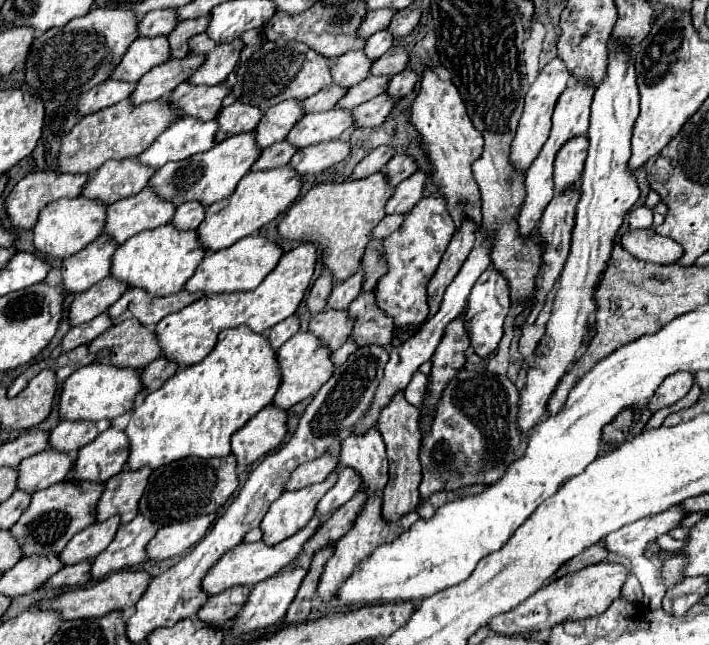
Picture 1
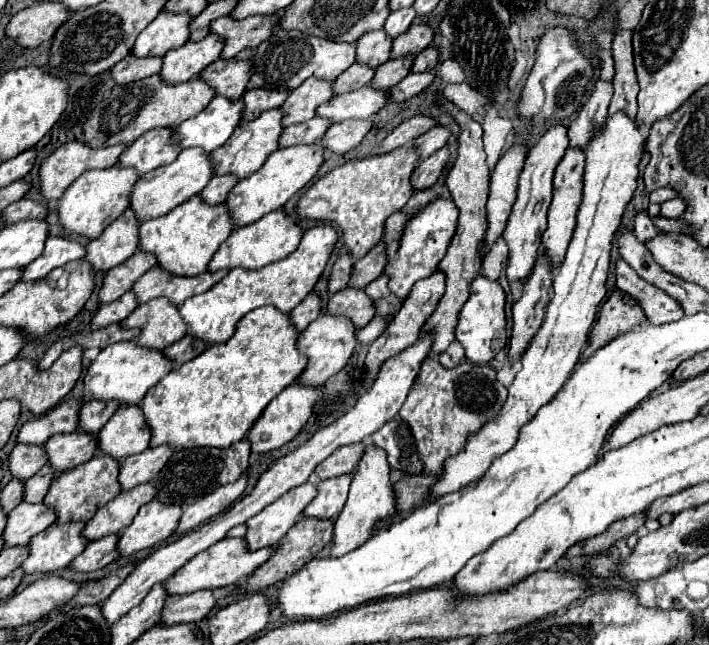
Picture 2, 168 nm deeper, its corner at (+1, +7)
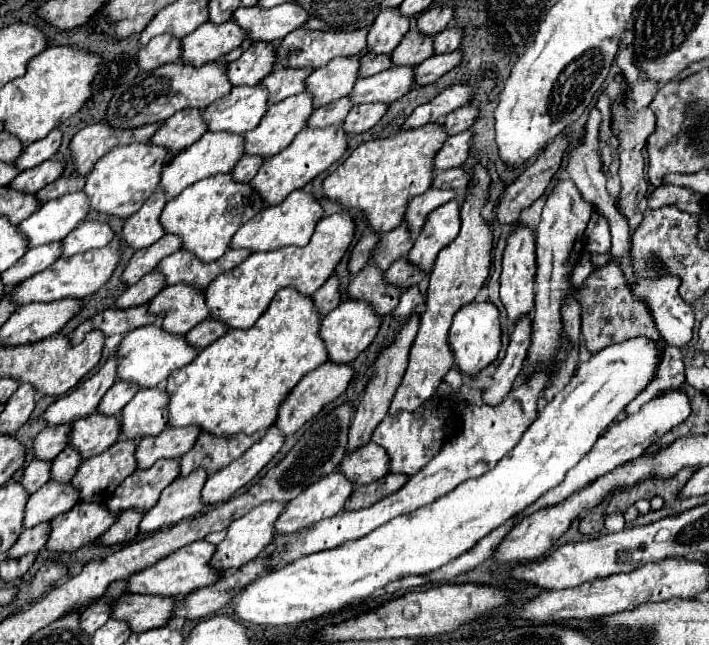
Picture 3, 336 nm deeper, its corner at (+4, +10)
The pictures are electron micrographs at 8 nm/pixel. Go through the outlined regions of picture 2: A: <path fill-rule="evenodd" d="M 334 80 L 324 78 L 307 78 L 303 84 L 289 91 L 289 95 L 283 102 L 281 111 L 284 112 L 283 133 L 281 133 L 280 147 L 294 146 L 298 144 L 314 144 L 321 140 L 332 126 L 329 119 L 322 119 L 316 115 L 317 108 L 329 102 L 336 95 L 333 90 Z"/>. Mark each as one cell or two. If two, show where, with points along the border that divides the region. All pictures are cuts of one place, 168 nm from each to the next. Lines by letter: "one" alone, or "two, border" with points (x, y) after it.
A: two, border (315, 115), (310, 119), (284, 127)

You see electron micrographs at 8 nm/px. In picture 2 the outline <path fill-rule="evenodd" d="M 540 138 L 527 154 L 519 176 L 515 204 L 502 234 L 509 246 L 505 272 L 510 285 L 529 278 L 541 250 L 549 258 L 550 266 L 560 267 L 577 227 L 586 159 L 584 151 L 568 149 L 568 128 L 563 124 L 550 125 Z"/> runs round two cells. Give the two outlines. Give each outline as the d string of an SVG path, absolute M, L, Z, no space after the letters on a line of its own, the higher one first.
M553 124L531 147L527 154L525 167L519 176L517 197L509 214L502 237L509 246L509 258L506 265L506 277L511 282L523 282L533 272L542 249L542 235L547 229L547 211L552 200L553 177L555 168L563 159L569 145L568 128L563 124Z
M566 149L563 159L555 168L553 177L552 200L547 211L547 229L542 235L542 251L549 258L550 266L557 269L565 259L574 229L577 227L577 214L582 202L582 185L586 156L584 151Z

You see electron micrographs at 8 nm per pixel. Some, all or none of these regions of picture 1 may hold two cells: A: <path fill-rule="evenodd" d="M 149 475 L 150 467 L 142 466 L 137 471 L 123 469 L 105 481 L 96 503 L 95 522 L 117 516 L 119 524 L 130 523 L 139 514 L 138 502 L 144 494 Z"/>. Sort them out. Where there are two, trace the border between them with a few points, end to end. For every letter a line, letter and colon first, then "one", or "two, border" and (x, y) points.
A: one

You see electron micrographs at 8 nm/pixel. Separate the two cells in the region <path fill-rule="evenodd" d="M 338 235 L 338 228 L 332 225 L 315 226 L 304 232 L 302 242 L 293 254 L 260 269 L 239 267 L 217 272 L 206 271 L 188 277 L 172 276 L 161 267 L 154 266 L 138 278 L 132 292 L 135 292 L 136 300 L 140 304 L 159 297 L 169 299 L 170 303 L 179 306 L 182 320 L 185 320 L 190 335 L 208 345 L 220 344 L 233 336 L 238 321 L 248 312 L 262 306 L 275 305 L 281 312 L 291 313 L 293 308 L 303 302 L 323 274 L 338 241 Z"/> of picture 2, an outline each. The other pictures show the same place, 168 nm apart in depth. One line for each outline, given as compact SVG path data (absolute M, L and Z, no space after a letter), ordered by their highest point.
M332 225L315 226L304 232L297 250L287 258L260 269L242 267L230 269L230 272L215 286L209 288L209 291L191 296L179 307L188 333L208 345L220 344L233 336L238 321L252 310L275 305L281 312L291 313L293 308L313 291L331 258L338 235L338 228Z
M154 266L138 278L132 292L135 292L136 300L140 304L164 297L169 299L170 303L180 307L191 296L209 291L209 288L221 281L228 272L230 269L217 270L217 272L206 271L192 277L172 276L161 267Z

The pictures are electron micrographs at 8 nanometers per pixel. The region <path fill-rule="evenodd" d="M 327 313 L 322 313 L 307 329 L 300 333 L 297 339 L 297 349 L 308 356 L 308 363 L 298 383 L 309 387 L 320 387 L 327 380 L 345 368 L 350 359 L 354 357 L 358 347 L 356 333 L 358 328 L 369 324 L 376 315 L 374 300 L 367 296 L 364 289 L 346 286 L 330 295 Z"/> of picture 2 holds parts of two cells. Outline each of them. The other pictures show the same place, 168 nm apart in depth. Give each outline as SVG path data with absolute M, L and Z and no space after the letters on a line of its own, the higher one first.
M346 286L330 295L328 300L328 314L347 316L357 329L369 324L376 315L374 300L367 296L364 289Z
M328 312L322 313L314 322L311 322L297 339L297 349L308 356L308 363L298 383L309 387L320 387L325 385L334 374L345 368L350 359L354 357L356 347L358 347L357 330L347 316L335 316Z

